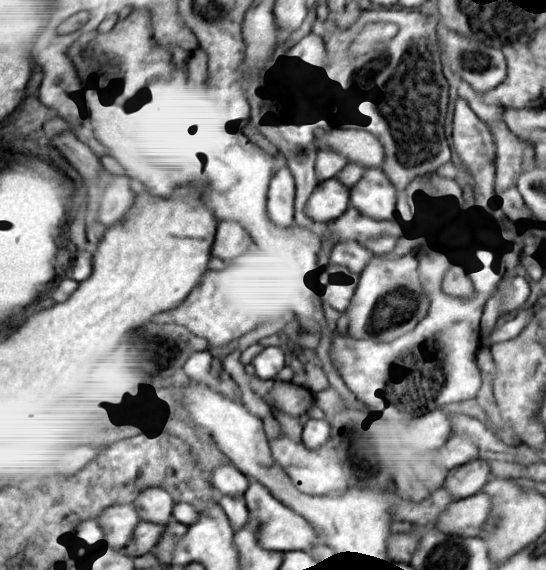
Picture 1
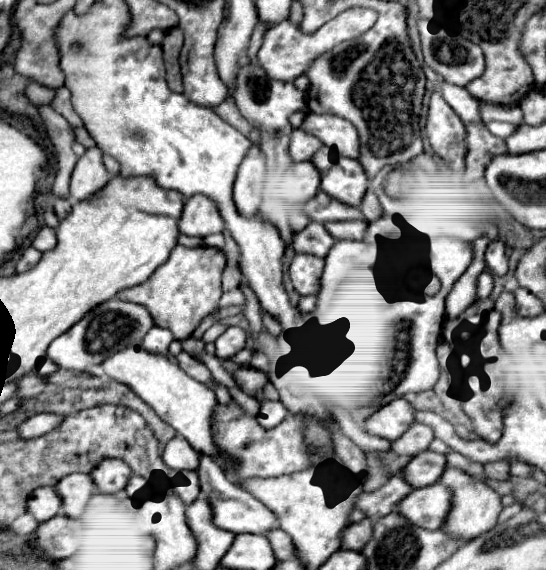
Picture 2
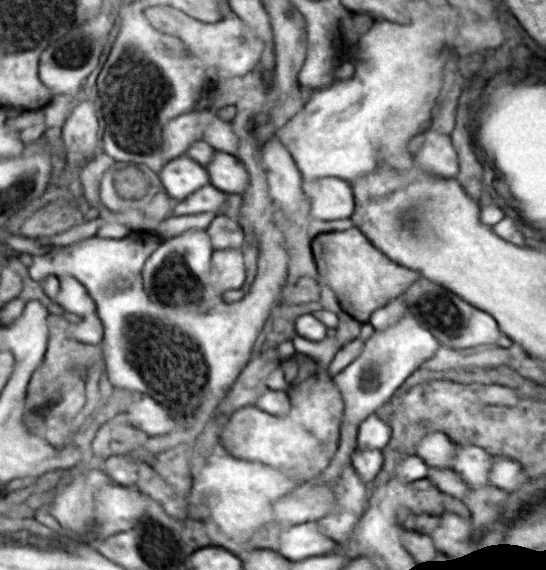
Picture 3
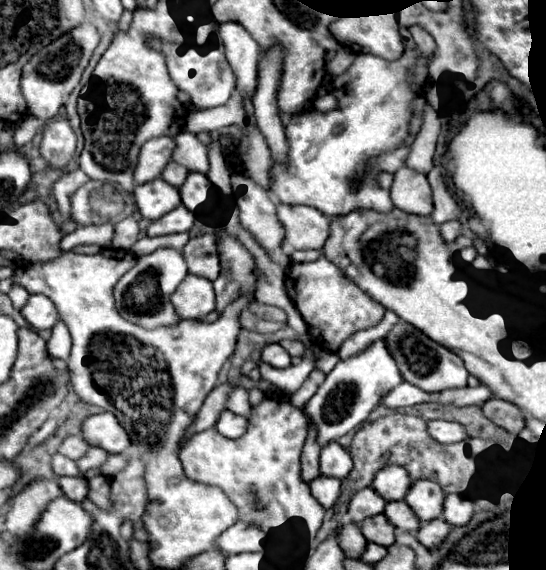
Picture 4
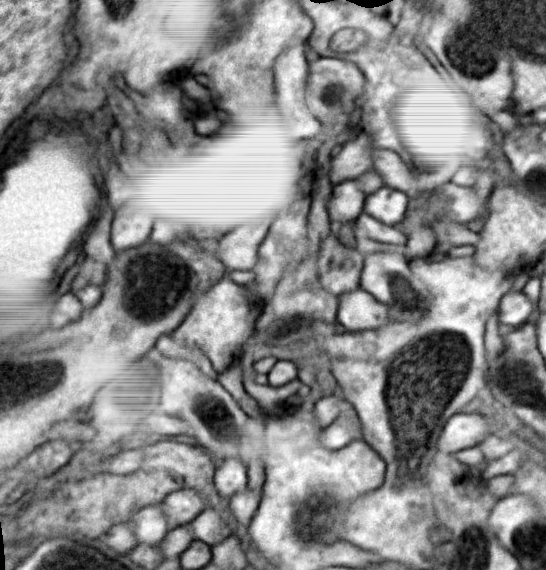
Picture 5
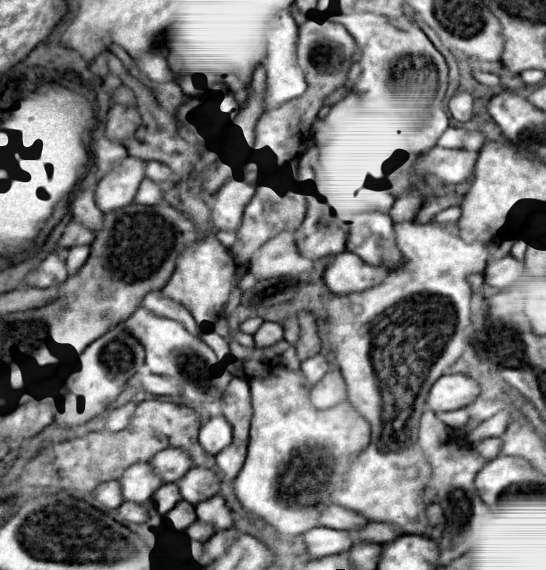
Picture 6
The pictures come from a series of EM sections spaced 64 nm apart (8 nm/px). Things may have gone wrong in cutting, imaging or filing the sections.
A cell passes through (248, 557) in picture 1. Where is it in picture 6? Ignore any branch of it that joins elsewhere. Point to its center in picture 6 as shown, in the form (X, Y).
(296, 454)

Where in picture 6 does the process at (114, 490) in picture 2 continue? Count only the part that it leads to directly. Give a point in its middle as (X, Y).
(172, 465)

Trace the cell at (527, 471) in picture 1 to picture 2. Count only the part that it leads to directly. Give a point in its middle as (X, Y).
(494, 470)

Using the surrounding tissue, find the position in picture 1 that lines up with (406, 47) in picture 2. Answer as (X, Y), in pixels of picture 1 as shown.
(429, 57)

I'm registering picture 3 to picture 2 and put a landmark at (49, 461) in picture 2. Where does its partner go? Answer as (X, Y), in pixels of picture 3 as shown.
(502, 434)

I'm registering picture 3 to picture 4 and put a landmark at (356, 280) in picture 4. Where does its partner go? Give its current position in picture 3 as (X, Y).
(384, 247)

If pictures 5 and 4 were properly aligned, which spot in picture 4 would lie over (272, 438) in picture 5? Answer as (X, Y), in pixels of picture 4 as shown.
(290, 420)

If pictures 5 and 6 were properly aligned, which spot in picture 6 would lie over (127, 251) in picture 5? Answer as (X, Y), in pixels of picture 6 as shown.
(113, 211)

